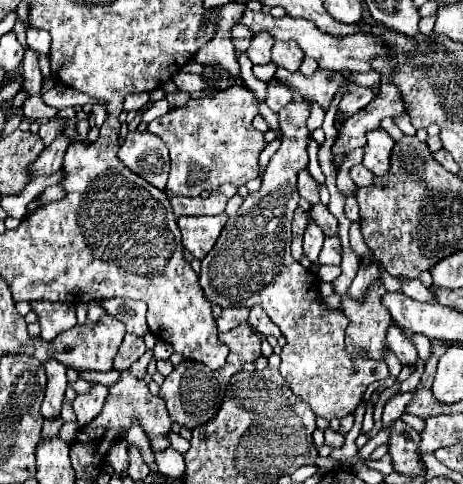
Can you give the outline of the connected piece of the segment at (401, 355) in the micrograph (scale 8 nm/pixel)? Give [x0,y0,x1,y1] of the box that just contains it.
[386,325,418,367]

